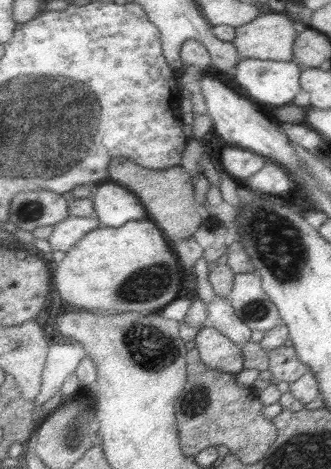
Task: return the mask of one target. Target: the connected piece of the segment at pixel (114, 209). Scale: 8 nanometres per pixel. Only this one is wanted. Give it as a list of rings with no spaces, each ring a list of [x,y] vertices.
[[[102,182],[98,184],[94,196],[90,198],[94,204],[96,220],[102,228],[120,228],[126,222],[148,222],[148,214],[144,204],[134,196],[130,190],[112,184]]]

